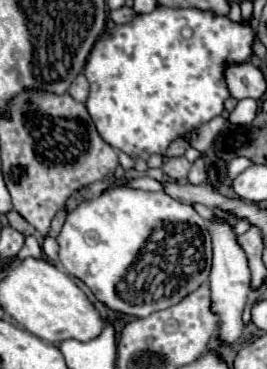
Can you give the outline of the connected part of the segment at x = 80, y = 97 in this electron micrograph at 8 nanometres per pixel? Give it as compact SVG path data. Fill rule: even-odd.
M83 73L77 75L77 79L71 83L69 95L71 95L73 99L77 99L77 101L85 101L85 99L87 99L87 95L89 95L89 83L87 83L87 79L85 79Z

